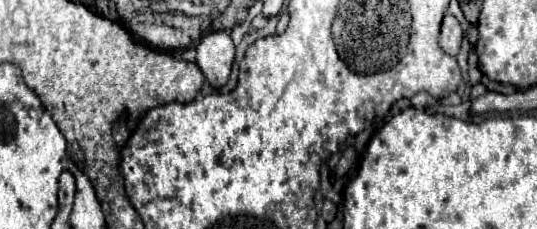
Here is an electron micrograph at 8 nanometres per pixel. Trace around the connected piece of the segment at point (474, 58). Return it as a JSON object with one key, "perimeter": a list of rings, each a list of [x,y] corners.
{"perimeter":[[[470,49],[470,83],[478,83],[480,77],[482,77],[482,71],[478,69],[478,55],[476,55],[476,49]]]}

